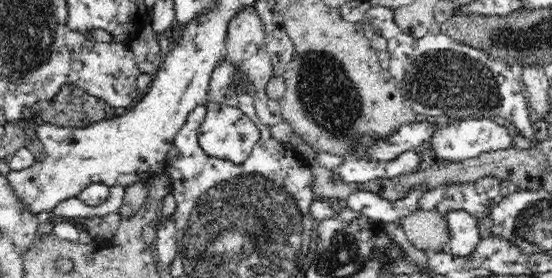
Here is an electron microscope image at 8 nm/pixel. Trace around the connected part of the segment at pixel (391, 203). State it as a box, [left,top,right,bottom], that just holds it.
[346,188,424,223]

